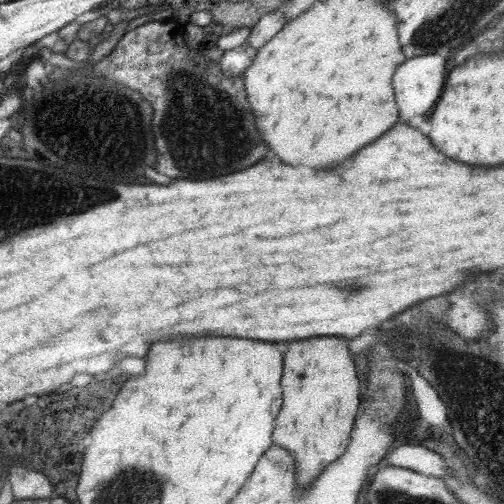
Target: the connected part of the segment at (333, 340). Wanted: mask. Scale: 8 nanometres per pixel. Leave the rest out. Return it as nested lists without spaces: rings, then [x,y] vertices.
[[[309,337],[287,341],[282,356],[282,403],[274,418],[271,440],[295,459],[295,485],[305,489],[349,444],[357,406],[359,381],[347,341],[338,337]]]

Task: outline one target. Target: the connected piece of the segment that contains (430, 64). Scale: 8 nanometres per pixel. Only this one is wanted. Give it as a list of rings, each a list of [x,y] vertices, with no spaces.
[[[422,54],[407,58],[397,66],[393,73],[392,88],[399,110],[399,121],[407,122],[411,116],[425,116],[432,110],[445,82],[445,61],[438,54]]]

